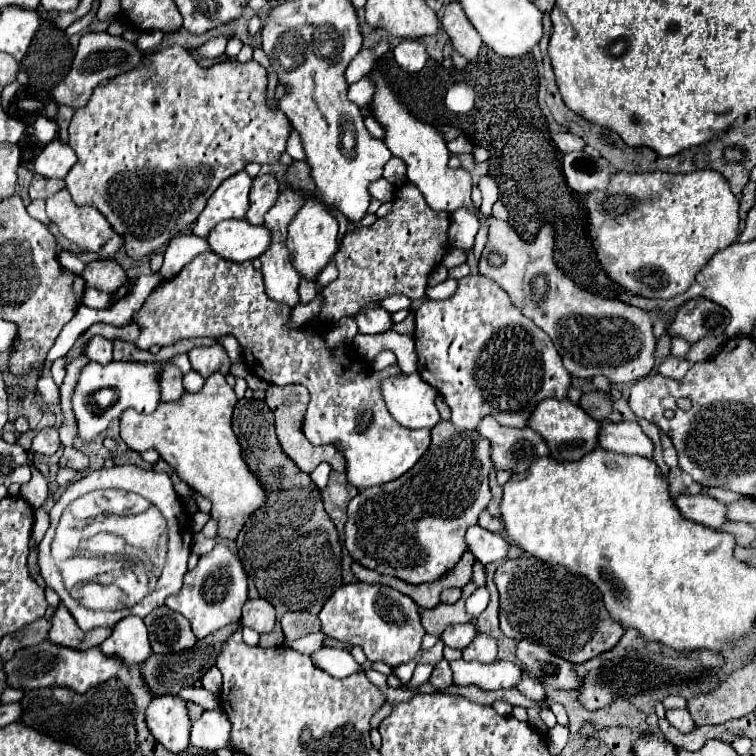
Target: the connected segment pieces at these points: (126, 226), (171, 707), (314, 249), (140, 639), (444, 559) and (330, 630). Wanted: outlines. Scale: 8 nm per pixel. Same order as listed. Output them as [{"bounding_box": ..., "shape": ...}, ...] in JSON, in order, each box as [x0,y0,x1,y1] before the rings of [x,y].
[{"bounding_box":[65,46,293,260],"shape":[[[181,46],[163,48],[163,50],[157,50],[153,54],[145,54],[143,64],[139,68],[133,68],[131,72],[123,72],[119,76],[113,76],[111,80],[107,80],[107,86],[105,86],[105,82],[99,84],[93,90],[93,96],[87,102],[87,106],[73,114],[73,120],[71,120],[71,126],[69,126],[69,146],[75,150],[77,162],[71,168],[71,172],[65,176],[67,190],[71,192],[75,204],[79,204],[79,206],[85,206],[85,204],[93,206],[95,204],[95,208],[99,208],[99,212],[109,220],[113,230],[125,240],[127,254],[135,260],[141,260],[141,258],[153,254],[155,250],[159,250],[171,238],[175,238],[181,230],[185,230],[187,224],[193,224],[197,220],[197,216],[203,212],[203,208],[205,208],[207,200],[211,198],[211,194],[221,186],[223,180],[227,180],[229,176],[241,172],[249,162],[259,162],[259,164],[277,164],[279,162],[281,154],[285,152],[287,138],[289,138],[293,126],[279,108],[271,110],[267,106],[265,92],[267,92],[267,72],[255,60],[249,60],[249,62],[225,60],[225,62],[213,64],[209,68],[201,68],[193,60],[193,56]]]},{"bounding_box":[145,696,191,754],"shape":[[[157,696],[149,702],[145,712],[149,732],[169,752],[179,754],[189,746],[191,720],[187,704],[179,696]]]},{"bounding_box":[287,196,339,280],"shape":[[[307,196],[297,216],[287,226],[287,248],[291,254],[291,264],[301,276],[315,280],[315,276],[331,262],[333,254],[337,252],[337,238],[339,238],[339,226],[331,210],[321,200]]]},{"bounding_box":[101,616,152,664],"shape":[[[127,616],[115,624],[113,634],[101,644],[105,656],[117,656],[125,664],[141,664],[152,653],[143,618]]]},{"bounding_box":[345,420,491,584],"shape":[[[441,420],[431,430],[431,446],[421,460],[401,478],[365,488],[349,502],[349,518],[345,524],[345,548],[355,562],[371,568],[379,574],[401,578],[409,584],[425,584],[443,578],[467,550],[465,532],[477,524],[477,516],[487,508],[491,500],[489,472],[491,464],[491,442],[483,440],[475,430],[457,430],[451,420]]]},{"bounding_box":[319,582,425,666],"shape":[[[355,582],[355,584],[345,584],[341,586],[323,606],[319,612],[319,620],[323,624],[323,634],[341,642],[349,642],[351,646],[361,646],[367,654],[369,662],[381,660],[389,666],[395,664],[405,664],[415,658],[415,654],[421,648],[421,638],[425,636],[425,630],[419,620],[419,606],[405,594],[397,592],[395,588],[389,588],[385,584],[365,584],[365,582]]]}]

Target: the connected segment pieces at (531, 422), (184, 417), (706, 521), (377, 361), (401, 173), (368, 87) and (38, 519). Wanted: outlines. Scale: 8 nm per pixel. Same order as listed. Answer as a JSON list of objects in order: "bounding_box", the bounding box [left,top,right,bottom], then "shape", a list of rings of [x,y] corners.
[{"bounding_box":[527,398,599,460],"shape":[[[547,398],[537,404],[535,412],[529,416],[527,426],[537,430],[549,444],[549,452],[555,460],[579,460],[597,446],[597,436],[599,436],[599,422],[595,422],[587,412],[583,412],[581,406],[571,404],[569,400],[555,400]]]},{"bounding_box":[121,372,265,540],"shape":[[[217,372],[209,376],[195,394],[183,392],[177,402],[159,402],[159,408],[151,414],[139,414],[129,408],[121,418],[121,440],[139,454],[157,450],[183,482],[211,500],[211,518],[219,520],[217,534],[231,540],[235,540],[247,518],[265,504],[265,492],[243,462],[237,436],[231,428],[235,404],[233,388],[225,382],[225,376]]]},{"bounding_box":[673,494,727,528],"shape":[[[681,494],[681,496],[673,498],[673,504],[681,512],[681,516],[685,516],[687,520],[709,526],[709,528],[721,528],[723,522],[727,520],[725,518],[725,504],[717,502],[711,496],[703,496],[703,494],[697,494],[697,496],[685,494],[683,496]]]},{"bounding_box":[371,350,397,370],"shape":[[[381,350],[381,352],[373,358],[371,366],[373,366],[373,368],[377,368],[377,370],[383,370],[383,368],[387,368],[387,366],[395,364],[395,362],[397,362],[397,358],[395,358],[395,354],[393,354],[391,350]]]},{"bounding_box":[383,158,405,186],"shape":[[[393,158],[393,160],[385,166],[385,174],[383,174],[383,178],[389,180],[393,186],[403,184],[403,180],[405,180],[405,162]]]},{"bounding_box":[349,76,375,108],"shape":[[[365,76],[363,80],[351,84],[351,88],[349,88],[349,100],[353,100],[357,106],[363,108],[363,106],[367,106],[367,104],[371,102],[373,92],[375,92],[375,86],[373,86],[373,82]]]},{"bounding_box":[29,508,49,548],"shape":[[[37,508],[35,510],[35,522],[33,522],[33,530],[31,530],[31,542],[29,546],[31,548],[37,548],[39,542],[43,540],[45,532],[49,528],[49,512],[45,512],[43,508]]]}]

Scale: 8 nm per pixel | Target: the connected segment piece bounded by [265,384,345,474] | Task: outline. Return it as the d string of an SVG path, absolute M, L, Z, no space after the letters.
M269 386L267 390L267 398L265 398L267 406L271 408L271 412L275 414L275 428L277 428L277 438L279 444L283 448L283 452L295 462L295 466L307 474L311 474L321 462L327 462L333 470L337 472L345 472L345 458L341 456L341 452L335 446L313 446L301 430L301 422L303 422L303 414L305 414L305 406L303 406L303 386Z

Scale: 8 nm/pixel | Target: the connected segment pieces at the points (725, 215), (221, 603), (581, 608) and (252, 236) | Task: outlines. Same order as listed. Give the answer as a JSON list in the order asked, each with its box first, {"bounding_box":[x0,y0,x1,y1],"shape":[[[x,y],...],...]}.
[{"bounding_box":[581,168,739,300],"shape":[[[709,168],[691,174],[613,172],[603,192],[589,192],[581,196],[581,202],[589,214],[589,234],[603,270],[613,282],[645,298],[667,300],[683,294],[693,284],[699,268],[703,268],[719,248],[727,248],[737,240],[739,202],[723,174]]]},{"bounding_box":[165,544,247,638],"shape":[[[217,544],[209,554],[199,556],[197,566],[185,574],[183,588],[177,594],[169,596],[165,600],[165,606],[169,606],[175,612],[181,612],[191,622],[195,636],[205,638],[227,624],[239,622],[241,608],[245,602],[247,602],[247,574],[243,570],[243,564],[225,544]]]},{"bounding_box":[495,558,623,662],"shape":[[[517,558],[517,560],[507,560],[501,564],[495,572],[495,584],[499,588],[501,596],[501,610],[499,610],[499,620],[501,620],[501,632],[507,638],[513,640],[531,640],[541,646],[545,646],[551,654],[561,656],[569,662],[587,662],[607,650],[611,650],[623,636],[623,626],[611,618],[603,604],[603,596],[597,590],[593,582],[589,582],[583,576],[571,574],[567,568],[549,564],[537,558]]]},{"bounding_box":[207,220,271,262],"shape":[[[247,220],[219,222],[209,234],[207,244],[217,256],[233,262],[259,258],[271,242],[271,234],[263,226],[253,226]]]}]

